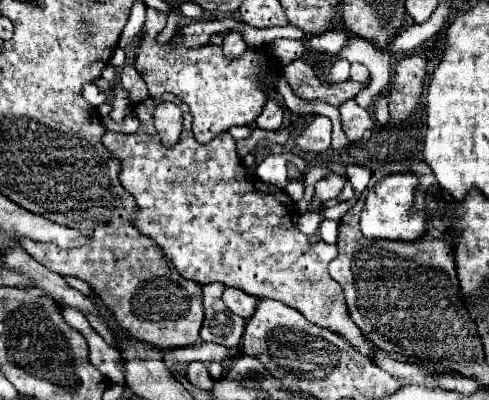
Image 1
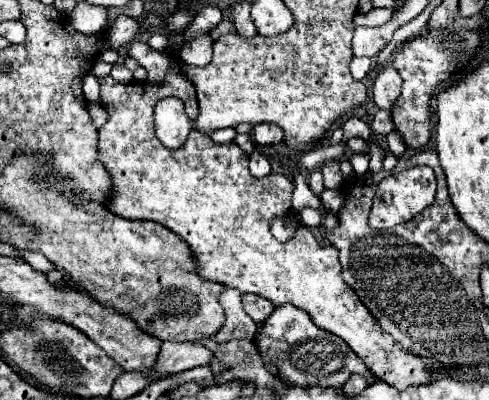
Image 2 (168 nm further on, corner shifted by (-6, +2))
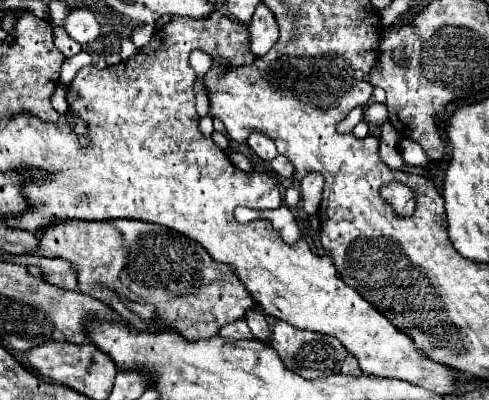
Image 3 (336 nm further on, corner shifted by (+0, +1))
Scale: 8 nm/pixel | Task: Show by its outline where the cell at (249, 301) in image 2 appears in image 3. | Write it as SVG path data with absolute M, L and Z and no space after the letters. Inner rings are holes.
M252 309L246 315L246 321L248 321L248 327L258 341L268 341L270 339L270 327L268 327L266 315L260 309Z

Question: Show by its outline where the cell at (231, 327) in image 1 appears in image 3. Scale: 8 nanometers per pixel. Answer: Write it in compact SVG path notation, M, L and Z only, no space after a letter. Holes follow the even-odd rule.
M246 319L228 323L226 327L220 329L220 337L232 337L232 339L252 339L252 333L246 325Z

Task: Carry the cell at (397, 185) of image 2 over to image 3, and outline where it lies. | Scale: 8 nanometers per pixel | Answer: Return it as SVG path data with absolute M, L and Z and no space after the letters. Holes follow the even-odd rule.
M390 183L382 187L382 197L386 197L386 201L394 207L398 215L408 217L408 213L414 211L414 195L410 193L410 189L406 189L406 185Z

